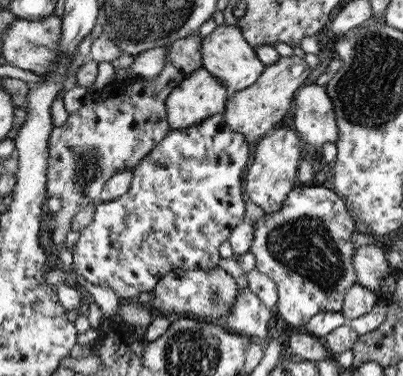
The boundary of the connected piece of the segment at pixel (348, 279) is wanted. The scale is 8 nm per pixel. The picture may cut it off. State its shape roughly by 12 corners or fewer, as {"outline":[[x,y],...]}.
{"outline":[[299,186],[254,222],[249,251],[278,315],[340,312],[356,283],[356,223]]}

